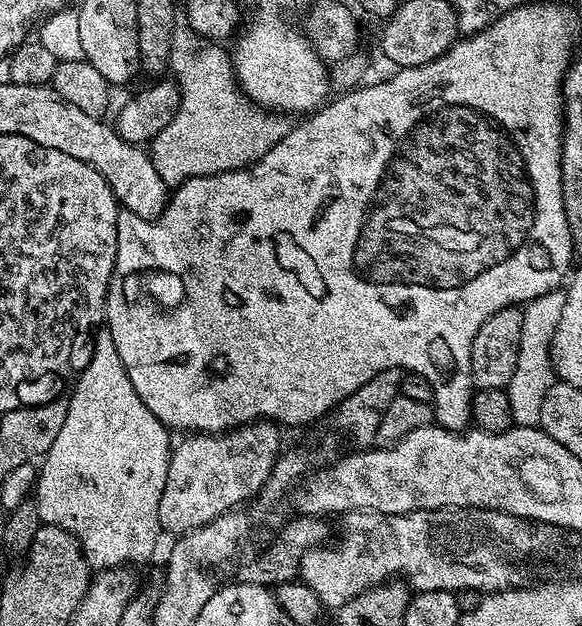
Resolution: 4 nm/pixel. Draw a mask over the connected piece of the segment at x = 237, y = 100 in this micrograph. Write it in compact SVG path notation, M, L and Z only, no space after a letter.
M175 26L169 70L172 75L174 71L180 93L179 107L162 135L179 135L179 147L166 143L162 155L174 167L183 163L186 179L243 170L266 156L288 130L281 114L255 105L242 94L234 78L231 56L218 47L221 46L217 42L201 37L189 26Z

